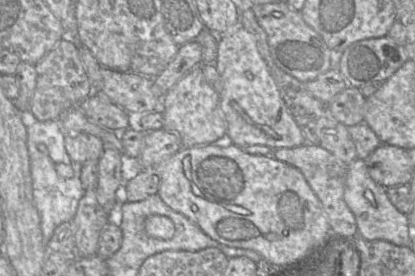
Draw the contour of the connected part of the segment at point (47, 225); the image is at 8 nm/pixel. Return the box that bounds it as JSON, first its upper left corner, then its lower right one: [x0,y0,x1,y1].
[27,120,85,242]

